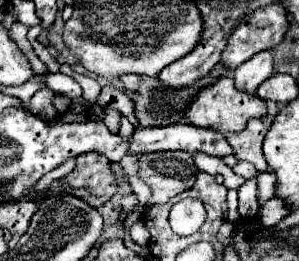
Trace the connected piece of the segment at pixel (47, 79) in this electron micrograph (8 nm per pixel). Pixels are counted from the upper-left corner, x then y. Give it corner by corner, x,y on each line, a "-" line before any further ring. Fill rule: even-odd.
47,73
47,75
43,75
43,85
45,85
45,83
47,83
47,87
53,89
55,93
67,95
67,97
71,97
71,99
83,95
81,85
79,85
73,77
63,75
63,73

